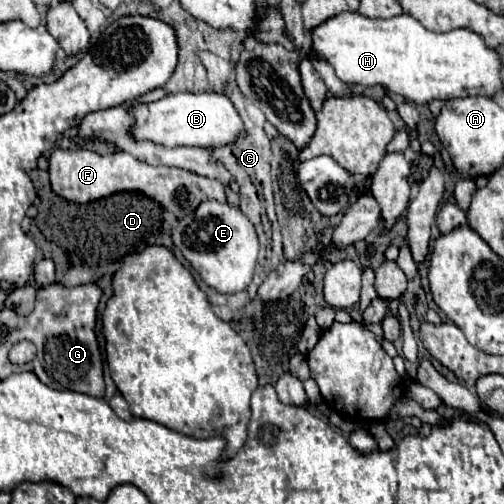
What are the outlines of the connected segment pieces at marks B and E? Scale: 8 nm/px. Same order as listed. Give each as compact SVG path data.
M218 92L168 94L158 102L150 102L150 104L136 102L128 112L134 118L132 138L136 138L136 142L144 142L144 140L160 142L162 146L168 148L174 146L214 148L214 146L224 146L228 142L234 142L240 134L244 134L242 120L234 110L232 102Z
M216 200L202 202L192 214L184 216L172 228L172 242L198 272L204 284L220 294L236 294L246 290L252 282L254 264L258 256L258 236L250 220L240 208L230 204L220 204Z

